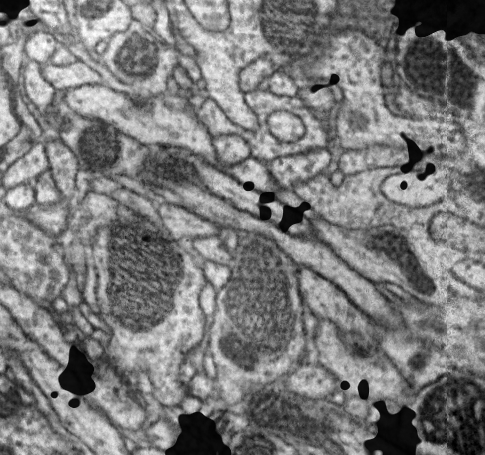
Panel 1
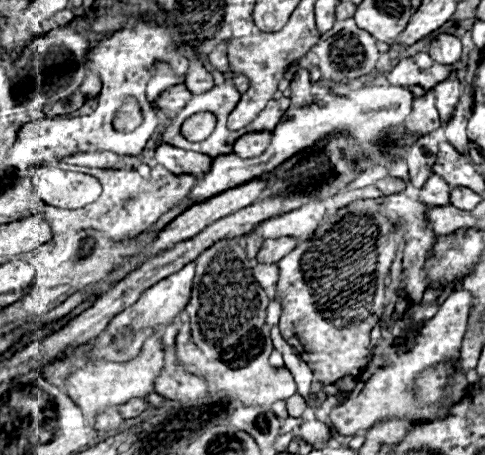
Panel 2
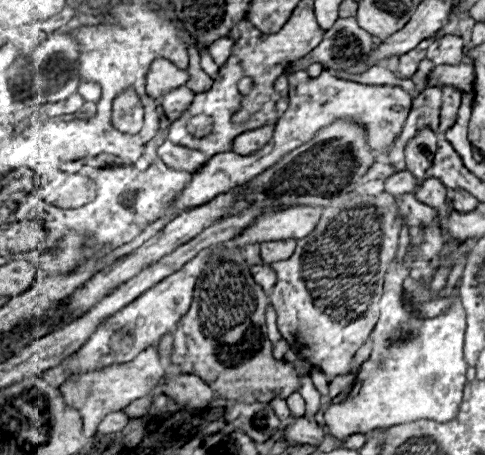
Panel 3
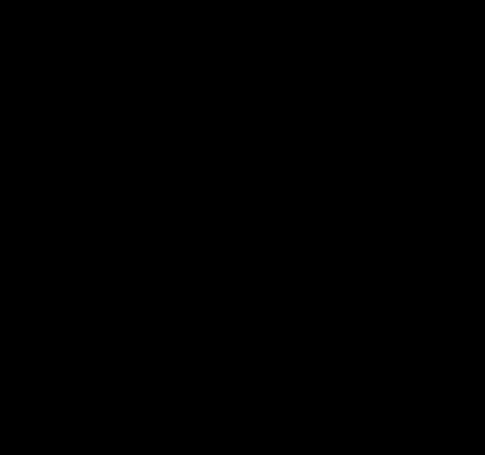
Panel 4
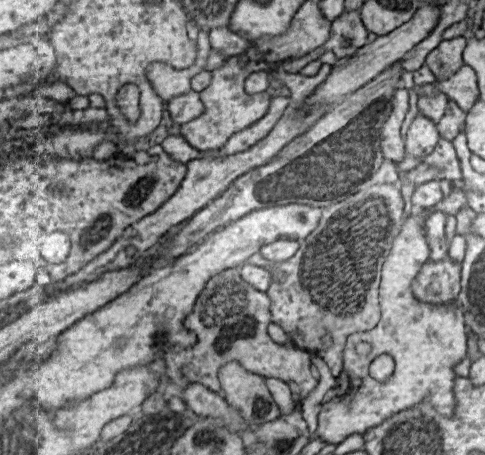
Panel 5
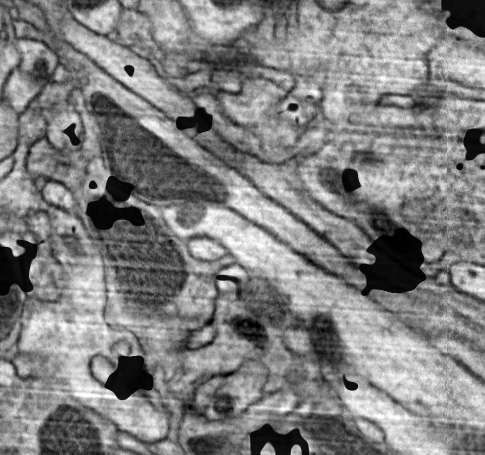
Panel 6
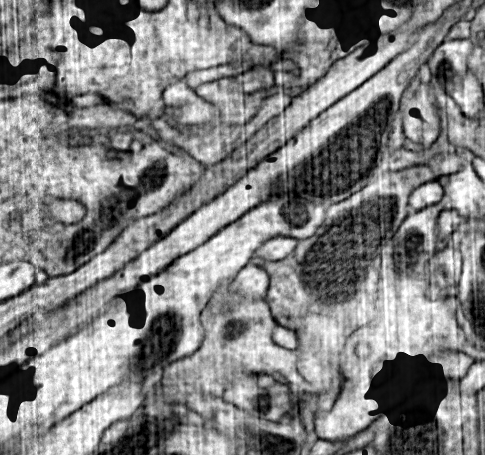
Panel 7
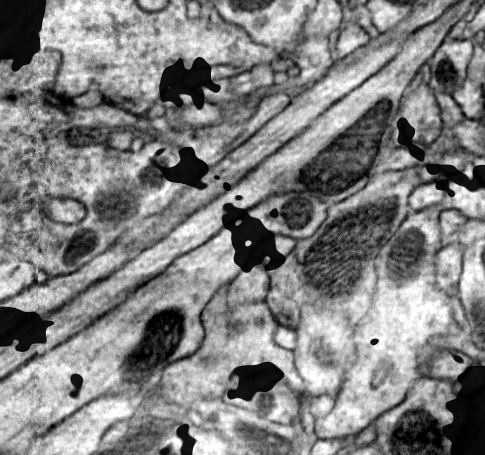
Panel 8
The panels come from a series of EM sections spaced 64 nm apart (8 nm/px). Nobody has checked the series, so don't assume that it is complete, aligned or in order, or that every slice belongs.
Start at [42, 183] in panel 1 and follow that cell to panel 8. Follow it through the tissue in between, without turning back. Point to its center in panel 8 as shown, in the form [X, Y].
[428, 195]

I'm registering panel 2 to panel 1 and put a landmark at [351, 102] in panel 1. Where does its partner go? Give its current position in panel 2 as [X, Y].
[133, 102]

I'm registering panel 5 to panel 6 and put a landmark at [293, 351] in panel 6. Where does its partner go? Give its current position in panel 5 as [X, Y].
[191, 351]

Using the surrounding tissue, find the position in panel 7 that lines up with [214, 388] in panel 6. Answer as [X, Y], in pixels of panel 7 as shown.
[270, 388]

